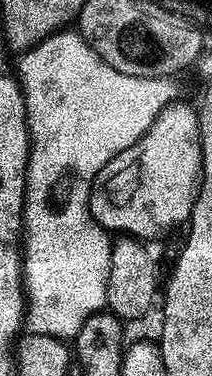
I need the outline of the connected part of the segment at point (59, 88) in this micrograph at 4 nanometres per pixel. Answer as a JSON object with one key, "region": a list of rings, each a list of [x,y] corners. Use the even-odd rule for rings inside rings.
{"region":[[[60,30],[53,36],[46,36],[35,47],[22,53],[18,60],[17,79],[19,87],[23,90],[23,101],[27,107],[27,130],[31,141],[31,152],[27,155],[27,185],[23,191],[23,226],[21,229],[21,277],[22,291],[25,293],[25,324],[26,327],[29,326],[28,329],[31,332],[45,334],[67,342],[78,334],[80,323],[91,317],[93,313],[100,311],[105,304],[105,296],[87,296],[87,228],[91,228],[91,232],[105,232],[104,228],[90,215],[91,183],[94,182],[96,174],[114,156],[121,154],[121,150],[137,143],[159,116],[161,109],[176,99],[176,81],[161,76],[141,78],[140,76],[121,74],[121,70],[113,70],[113,66],[106,64],[75,30]]]}

